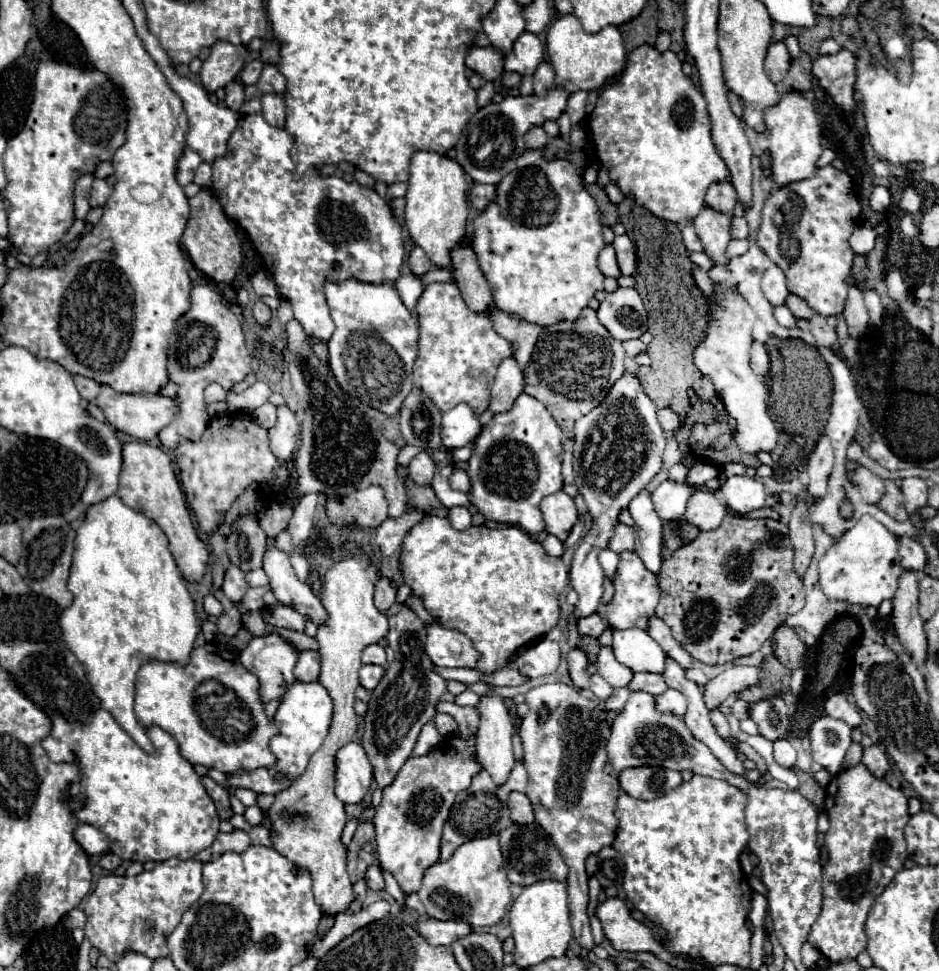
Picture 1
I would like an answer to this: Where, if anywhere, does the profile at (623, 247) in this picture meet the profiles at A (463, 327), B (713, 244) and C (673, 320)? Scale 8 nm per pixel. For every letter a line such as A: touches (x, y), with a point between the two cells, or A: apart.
A: apart
B: apart
C: touches (635, 251)

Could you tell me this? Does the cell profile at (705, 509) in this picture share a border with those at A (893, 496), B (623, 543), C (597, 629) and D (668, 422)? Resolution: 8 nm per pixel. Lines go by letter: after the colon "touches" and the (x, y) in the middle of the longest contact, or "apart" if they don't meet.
A: apart
B: apart
C: apart
D: apart

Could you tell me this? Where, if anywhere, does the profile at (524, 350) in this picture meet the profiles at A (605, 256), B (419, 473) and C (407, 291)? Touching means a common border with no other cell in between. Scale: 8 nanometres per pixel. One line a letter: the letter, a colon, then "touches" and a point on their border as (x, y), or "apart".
A: apart
B: apart
C: apart

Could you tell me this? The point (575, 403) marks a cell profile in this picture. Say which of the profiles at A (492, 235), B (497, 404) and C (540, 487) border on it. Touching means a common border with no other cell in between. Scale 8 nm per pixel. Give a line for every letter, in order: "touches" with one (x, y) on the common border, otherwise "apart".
A: touches (566, 320)
B: touches (523, 380)
C: touches (549, 414)

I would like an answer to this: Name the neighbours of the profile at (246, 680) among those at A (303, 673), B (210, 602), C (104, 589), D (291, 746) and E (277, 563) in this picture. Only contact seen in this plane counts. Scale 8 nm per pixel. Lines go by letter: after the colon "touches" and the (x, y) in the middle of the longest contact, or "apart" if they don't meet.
A: apart
B: apart
C: touches (136, 678)
D: touches (269, 741)
E: apart

